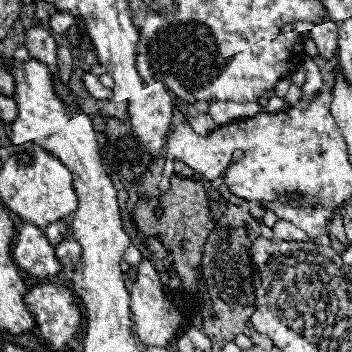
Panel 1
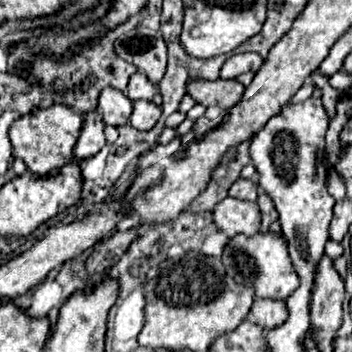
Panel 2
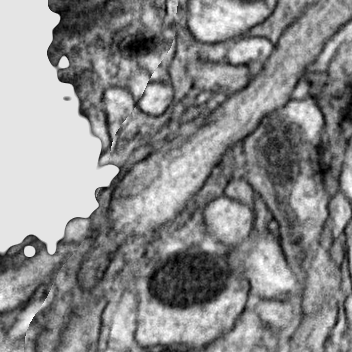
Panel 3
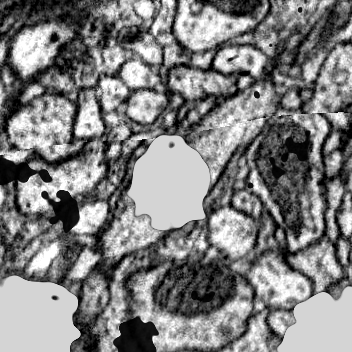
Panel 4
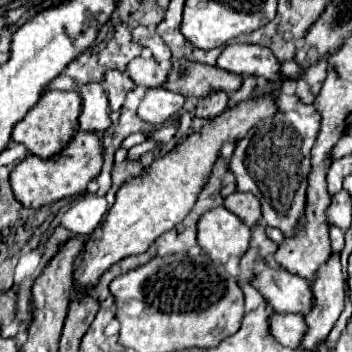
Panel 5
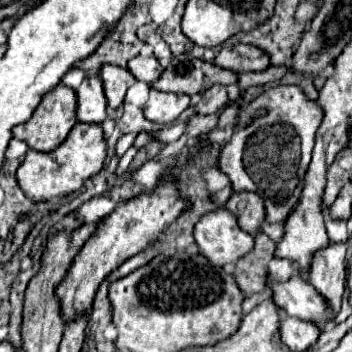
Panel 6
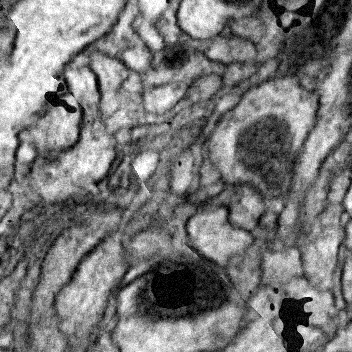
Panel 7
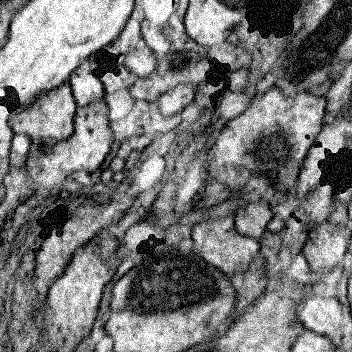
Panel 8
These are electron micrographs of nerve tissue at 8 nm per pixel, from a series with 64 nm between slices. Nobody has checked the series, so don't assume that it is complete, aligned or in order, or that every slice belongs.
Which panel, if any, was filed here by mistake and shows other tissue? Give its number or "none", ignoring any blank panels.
1

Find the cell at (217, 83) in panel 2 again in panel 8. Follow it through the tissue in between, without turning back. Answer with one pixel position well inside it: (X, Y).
(177, 66)

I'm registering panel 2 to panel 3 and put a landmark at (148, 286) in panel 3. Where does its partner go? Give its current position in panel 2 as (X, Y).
(152, 289)

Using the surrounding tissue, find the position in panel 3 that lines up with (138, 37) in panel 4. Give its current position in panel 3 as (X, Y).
(143, 46)

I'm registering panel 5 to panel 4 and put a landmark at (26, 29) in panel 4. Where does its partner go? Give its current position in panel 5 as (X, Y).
(34, 29)

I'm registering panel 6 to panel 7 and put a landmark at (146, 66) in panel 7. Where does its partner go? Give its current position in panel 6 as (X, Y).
(152, 73)

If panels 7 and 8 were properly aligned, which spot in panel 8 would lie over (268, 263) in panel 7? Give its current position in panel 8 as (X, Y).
(274, 270)

